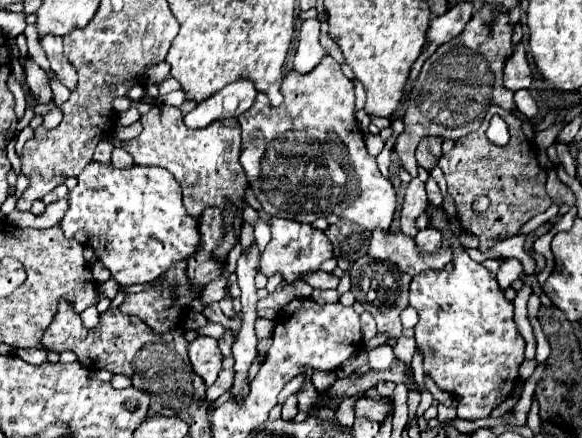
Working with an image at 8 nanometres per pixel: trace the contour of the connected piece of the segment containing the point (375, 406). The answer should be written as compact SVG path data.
M359 398L357 404L355 404L355 418L367 418L367 420L383 422L389 412L393 412L393 406L385 404L383 400Z

